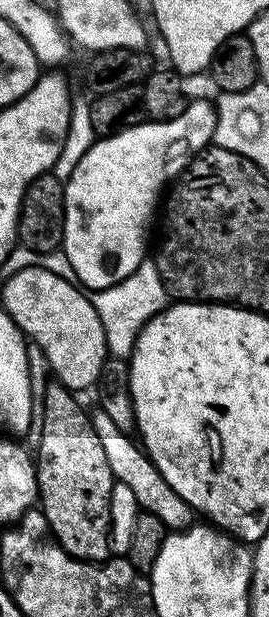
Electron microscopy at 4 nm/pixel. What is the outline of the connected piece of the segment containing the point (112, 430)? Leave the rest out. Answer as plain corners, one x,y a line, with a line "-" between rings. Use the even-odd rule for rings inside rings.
97,409
92,412
91,418
95,433
103,445
103,453
107,453
107,465
111,465
114,480
127,485
131,492
135,493
135,501
138,502
140,510
147,514
154,514
170,532
184,531
185,528
194,526
193,506
183,501
183,497
179,497
179,493
175,493
171,485
167,485
163,473
159,473
159,469
149,460
144,450
136,442
133,444
129,440
132,438
126,432
121,431
119,425
115,425
111,417
107,417
107,413

